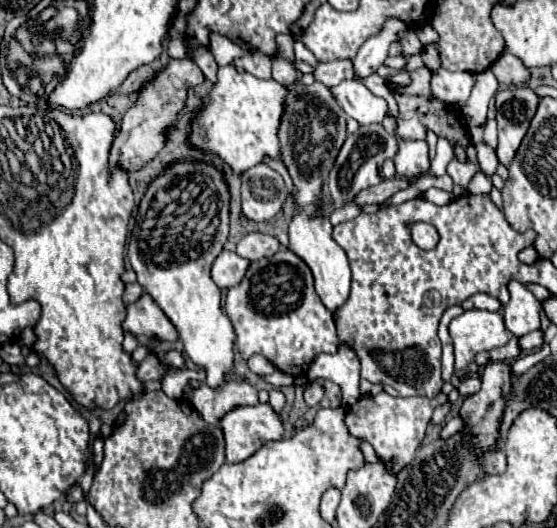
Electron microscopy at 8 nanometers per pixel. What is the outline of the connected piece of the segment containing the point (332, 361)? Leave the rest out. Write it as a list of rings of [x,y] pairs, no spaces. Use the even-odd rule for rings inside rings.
[[[340,343],[338,351],[334,355],[330,355],[330,353],[318,355],[314,359],[314,363],[310,365],[306,377],[308,379],[330,379],[330,381],[338,383],[342,389],[342,407],[344,409],[354,405],[360,397],[360,391],[358,391],[358,381],[360,381],[358,355],[346,343]]]

